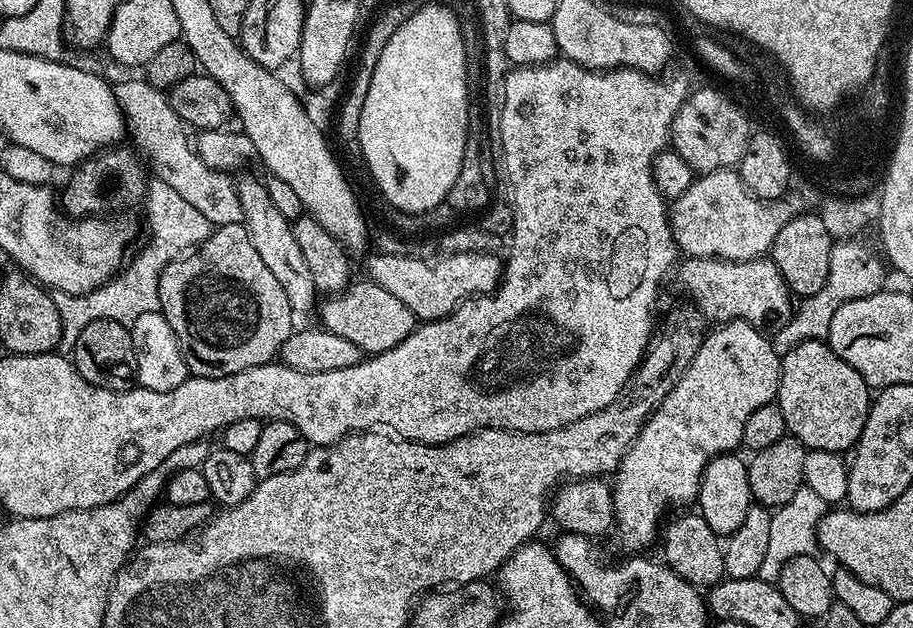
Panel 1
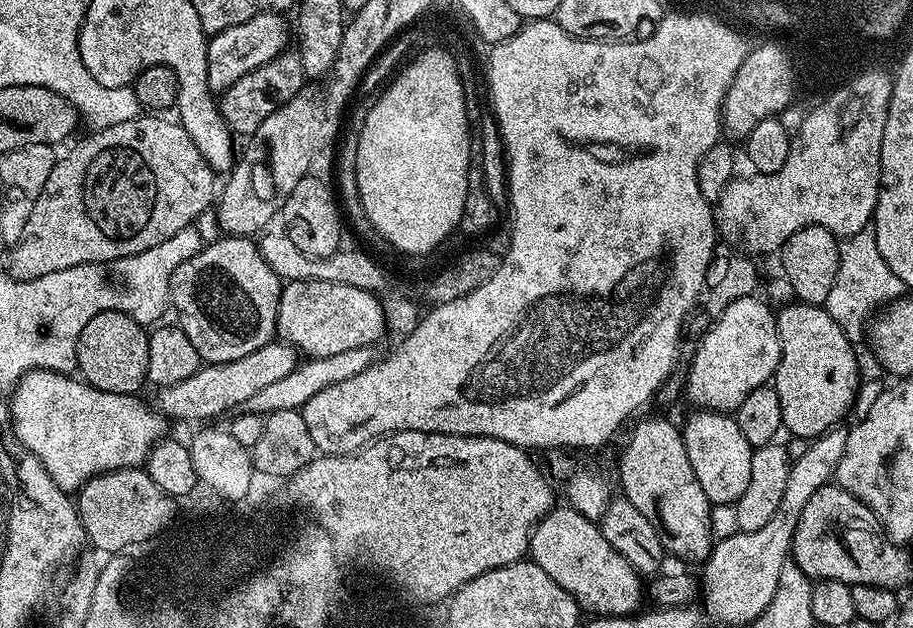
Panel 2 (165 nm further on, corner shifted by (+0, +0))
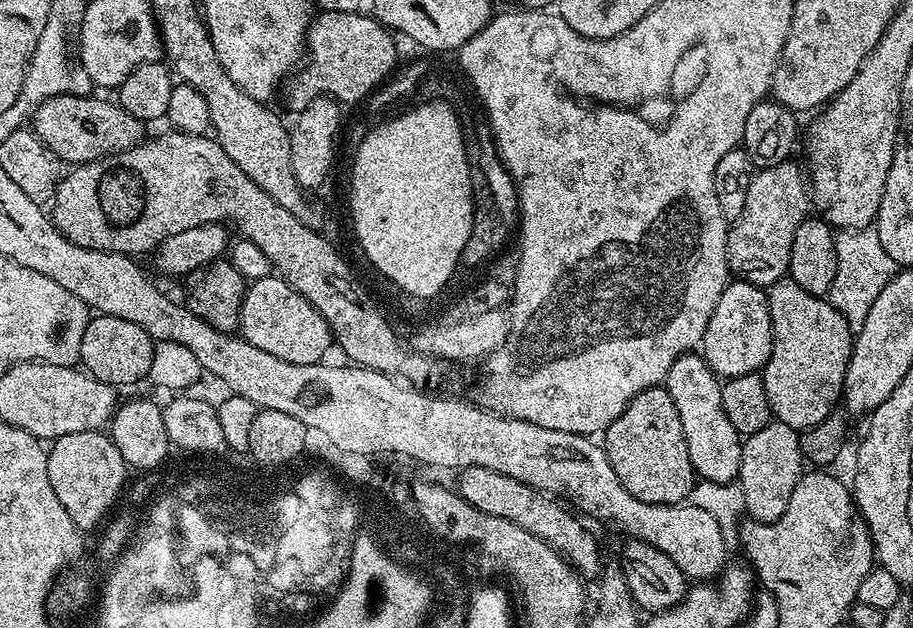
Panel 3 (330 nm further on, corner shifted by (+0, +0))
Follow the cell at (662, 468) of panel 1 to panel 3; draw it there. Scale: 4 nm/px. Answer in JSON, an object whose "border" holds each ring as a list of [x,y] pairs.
{"border":[[[733,279],[722,290],[722,298],[718,298],[714,314],[710,314],[702,341],[705,362],[717,377],[727,378],[760,372],[771,353],[772,323],[767,291],[745,280]]]}

